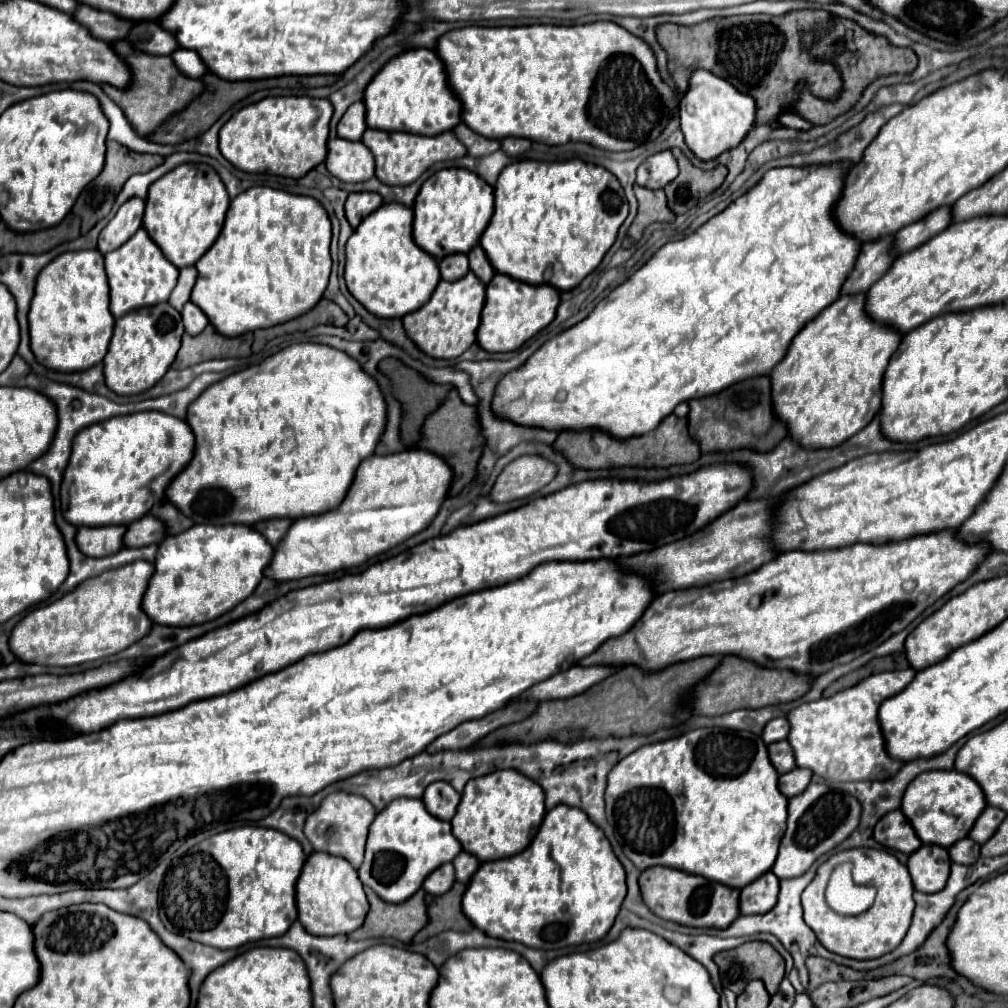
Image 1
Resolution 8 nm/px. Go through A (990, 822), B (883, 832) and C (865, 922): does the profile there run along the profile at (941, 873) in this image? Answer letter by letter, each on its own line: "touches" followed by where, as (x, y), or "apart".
A: apart
B: touches (916, 850)
C: touches (910, 877)

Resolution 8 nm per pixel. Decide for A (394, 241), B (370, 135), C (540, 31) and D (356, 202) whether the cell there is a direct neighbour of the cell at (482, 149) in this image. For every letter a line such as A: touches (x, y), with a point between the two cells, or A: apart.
A: apart
B: touches (460, 141)
C: touches (478, 132)
D: apart

